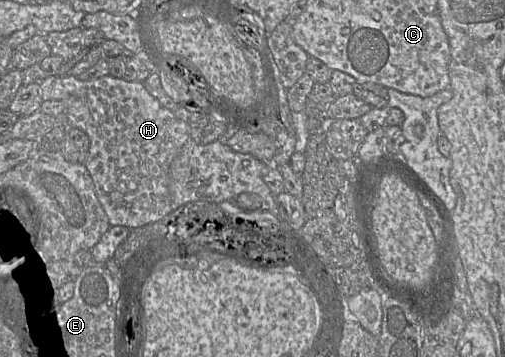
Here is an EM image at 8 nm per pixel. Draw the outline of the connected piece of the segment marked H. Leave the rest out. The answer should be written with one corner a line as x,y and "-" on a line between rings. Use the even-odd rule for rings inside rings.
111,75
89,81
81,81
75,76
47,76
40,84
40,92
43,101
62,101
69,126
81,129
88,135
90,148
85,166
111,226
121,225
134,229
159,221
172,212
169,170
190,138
191,126
163,107
146,90
143,82
129,82

